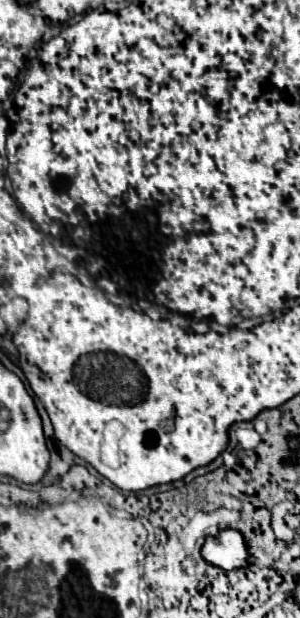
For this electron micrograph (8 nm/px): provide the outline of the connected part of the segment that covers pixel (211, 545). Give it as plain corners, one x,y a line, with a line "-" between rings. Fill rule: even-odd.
225,529
219,533
219,543
211,537
203,545
203,559
221,569
235,569
247,565
247,547
243,543
241,533
233,529

